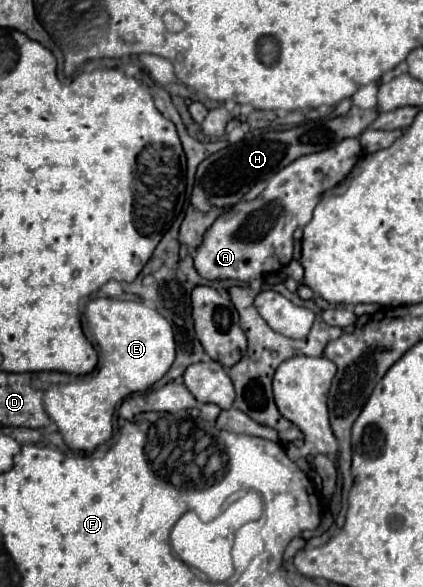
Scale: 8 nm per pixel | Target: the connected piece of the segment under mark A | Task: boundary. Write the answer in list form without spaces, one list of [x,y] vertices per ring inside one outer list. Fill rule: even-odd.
[[[346,138],[328,150],[298,158],[296,162],[274,174],[256,200],[238,202],[210,226],[200,250],[194,256],[194,266],[200,276],[208,280],[252,280],[284,268],[292,260],[294,230],[304,228],[312,220],[312,212],[318,204],[320,192],[340,184],[350,174],[360,156],[360,140]]]

